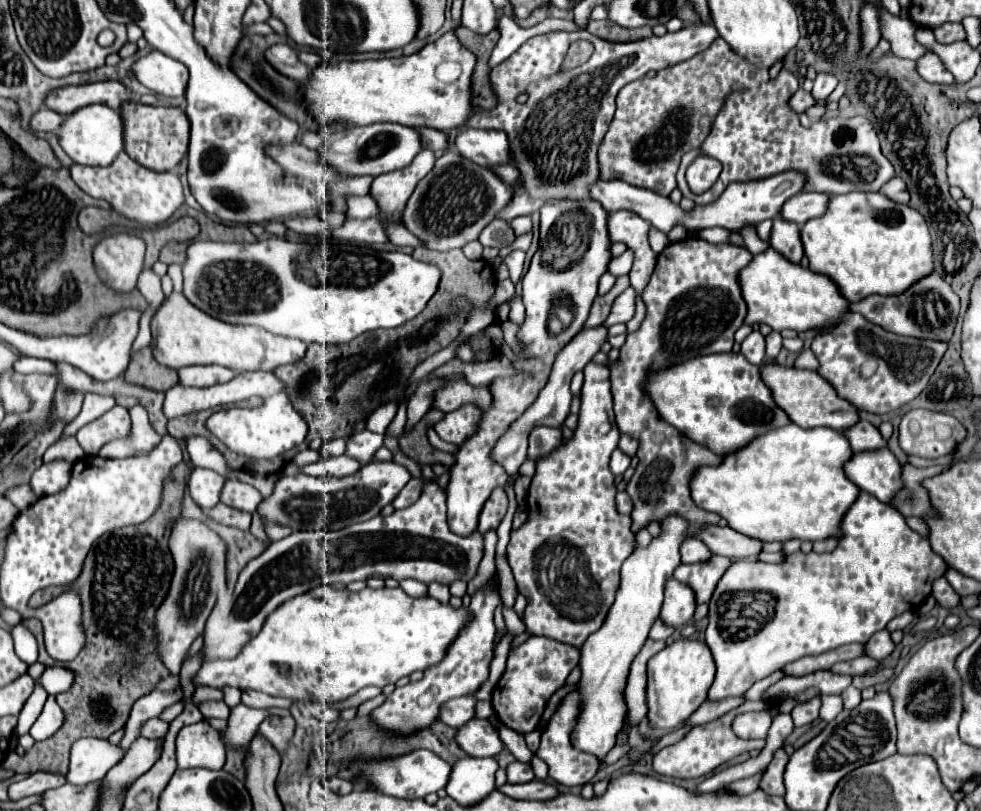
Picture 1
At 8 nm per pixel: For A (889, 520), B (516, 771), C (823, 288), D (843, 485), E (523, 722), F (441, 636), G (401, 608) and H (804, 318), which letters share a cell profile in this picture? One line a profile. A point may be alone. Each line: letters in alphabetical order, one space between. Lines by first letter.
A
B
C H
D
E
F G

